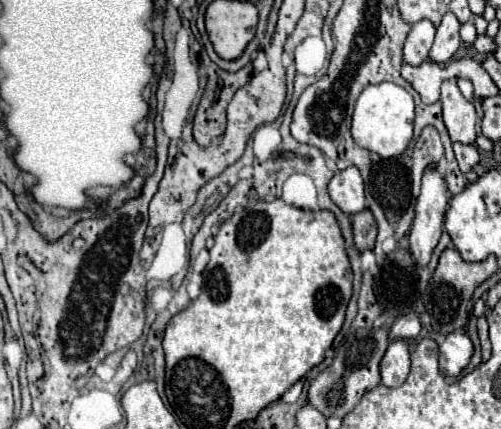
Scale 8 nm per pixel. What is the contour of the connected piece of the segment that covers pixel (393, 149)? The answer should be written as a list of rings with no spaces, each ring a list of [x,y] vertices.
[[[394,83],[368,85],[356,103],[352,117],[352,137],[354,143],[378,153],[382,159],[402,155],[412,141],[412,123],[414,123],[414,99],[412,95]]]

